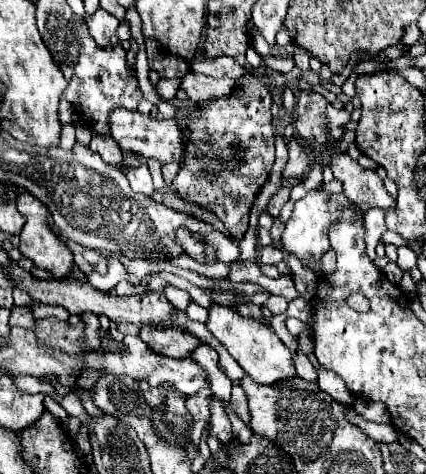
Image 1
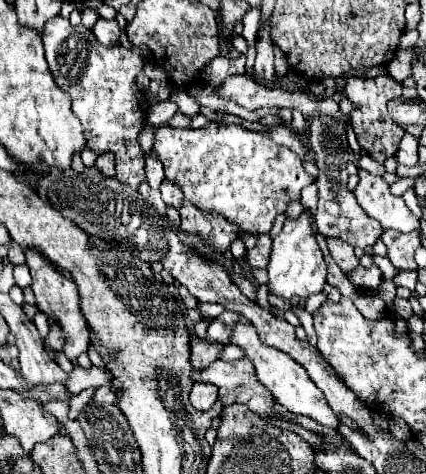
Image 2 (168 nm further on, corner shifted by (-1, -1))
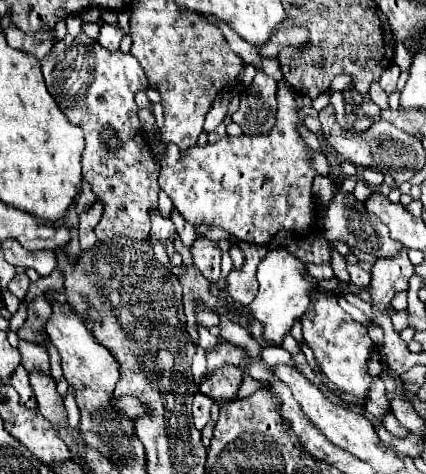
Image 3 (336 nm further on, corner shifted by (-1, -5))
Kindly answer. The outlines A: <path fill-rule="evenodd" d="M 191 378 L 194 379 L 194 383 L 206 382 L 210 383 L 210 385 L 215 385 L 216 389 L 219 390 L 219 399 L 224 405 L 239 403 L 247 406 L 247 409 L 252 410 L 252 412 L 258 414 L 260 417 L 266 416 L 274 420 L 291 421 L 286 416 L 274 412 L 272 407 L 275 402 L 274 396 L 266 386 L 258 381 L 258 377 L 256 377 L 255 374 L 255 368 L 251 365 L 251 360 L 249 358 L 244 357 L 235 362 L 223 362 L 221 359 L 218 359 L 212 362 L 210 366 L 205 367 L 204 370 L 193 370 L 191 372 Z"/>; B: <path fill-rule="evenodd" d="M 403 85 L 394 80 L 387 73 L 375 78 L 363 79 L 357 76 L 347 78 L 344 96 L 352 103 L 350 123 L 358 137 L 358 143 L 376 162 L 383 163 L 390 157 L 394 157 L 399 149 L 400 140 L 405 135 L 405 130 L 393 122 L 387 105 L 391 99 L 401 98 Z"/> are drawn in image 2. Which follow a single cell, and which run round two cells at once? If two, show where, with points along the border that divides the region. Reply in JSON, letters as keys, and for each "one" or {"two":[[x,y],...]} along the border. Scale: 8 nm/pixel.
{"A":"one","B":"one"}

